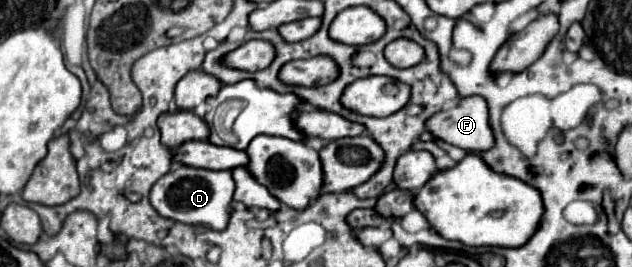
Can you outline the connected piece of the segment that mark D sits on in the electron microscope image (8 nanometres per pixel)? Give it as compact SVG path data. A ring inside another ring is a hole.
M182 165L176 171L168 171L154 183L150 191L150 203L162 217L188 225L206 225L210 229L222 231L228 225L232 193L234 181L230 171L210 171Z

